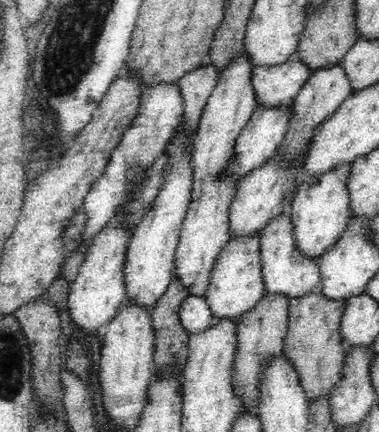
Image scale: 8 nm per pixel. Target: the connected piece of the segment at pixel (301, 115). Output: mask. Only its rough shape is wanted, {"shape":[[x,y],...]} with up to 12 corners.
{"shape":[[342,61],[311,71],[279,148],[293,158],[352,92]]}

